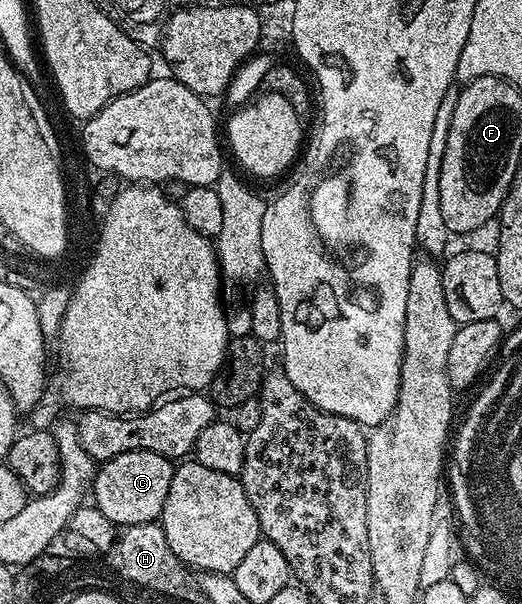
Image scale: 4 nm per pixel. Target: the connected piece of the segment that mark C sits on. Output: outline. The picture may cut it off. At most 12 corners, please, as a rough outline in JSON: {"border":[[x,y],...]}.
{"border":[[128,451],[97,466],[93,504],[116,527],[157,522],[175,462]]}

